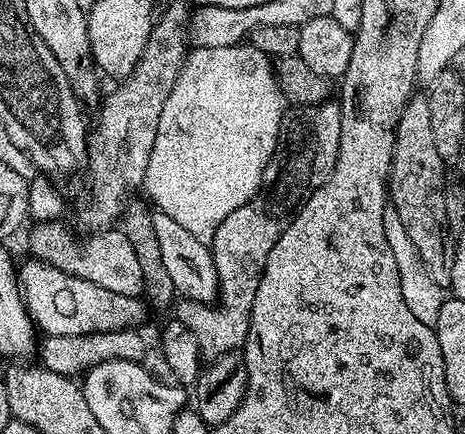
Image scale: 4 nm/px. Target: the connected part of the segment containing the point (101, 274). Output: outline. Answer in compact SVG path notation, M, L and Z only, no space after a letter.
M62 220L38 222L31 225L30 250L35 259L47 262L50 266L60 268L72 276L80 276L84 280L92 280L92 284L100 284L100 288L108 288L108 292L117 294L142 294L142 277L140 263L136 260L136 251L128 244L128 236L120 228L111 228L91 233L90 238L78 242L78 238L65 226Z

